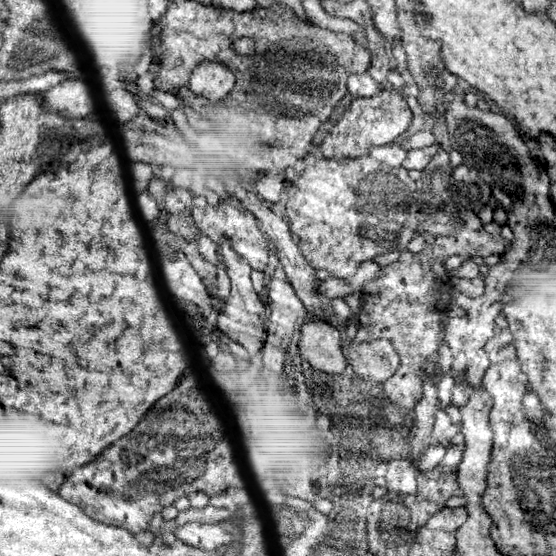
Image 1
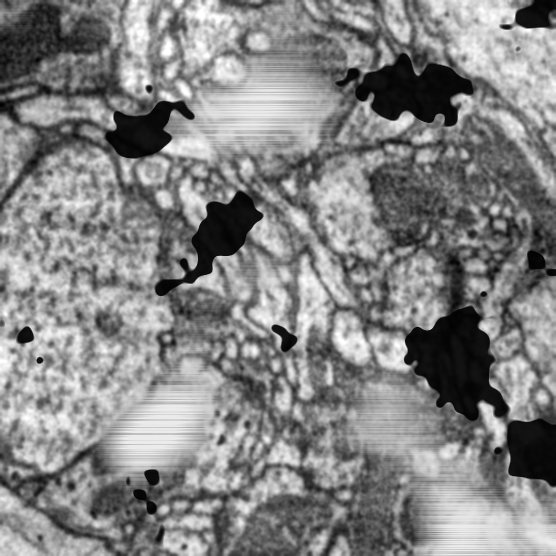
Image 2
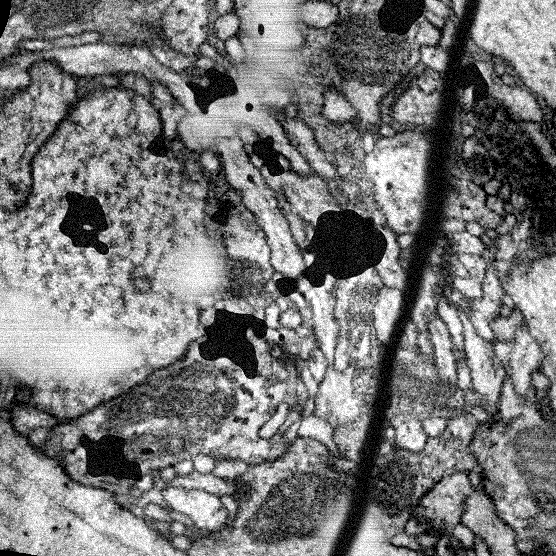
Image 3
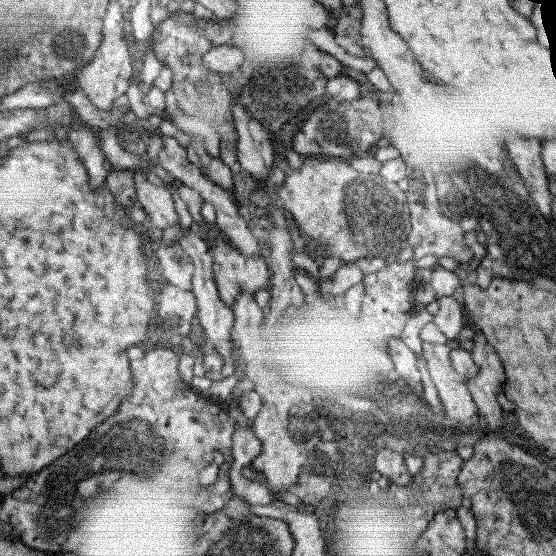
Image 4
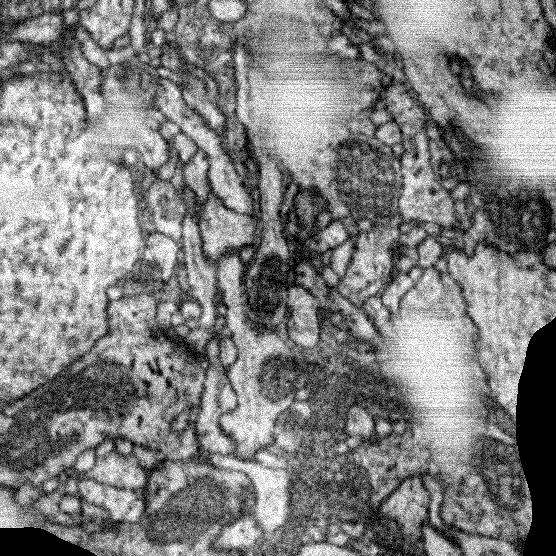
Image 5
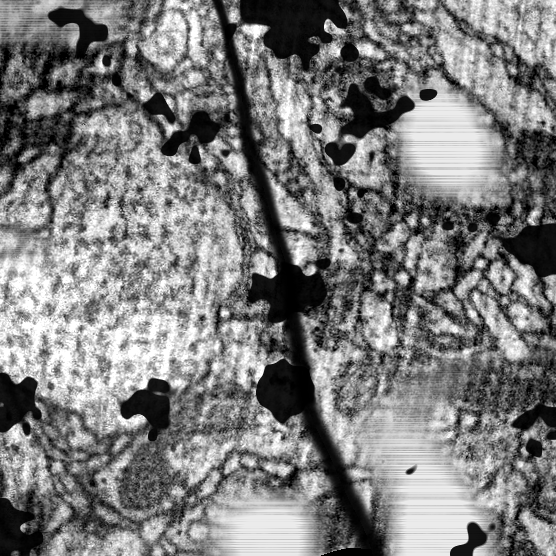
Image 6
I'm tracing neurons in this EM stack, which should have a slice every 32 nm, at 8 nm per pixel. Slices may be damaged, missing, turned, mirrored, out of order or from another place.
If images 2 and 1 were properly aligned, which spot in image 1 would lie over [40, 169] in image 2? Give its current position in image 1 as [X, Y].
[59, 161]

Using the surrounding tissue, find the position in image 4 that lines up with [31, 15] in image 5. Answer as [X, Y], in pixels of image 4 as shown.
[27, 81]

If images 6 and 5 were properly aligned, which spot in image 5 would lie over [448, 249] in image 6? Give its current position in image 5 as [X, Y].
[382, 255]

